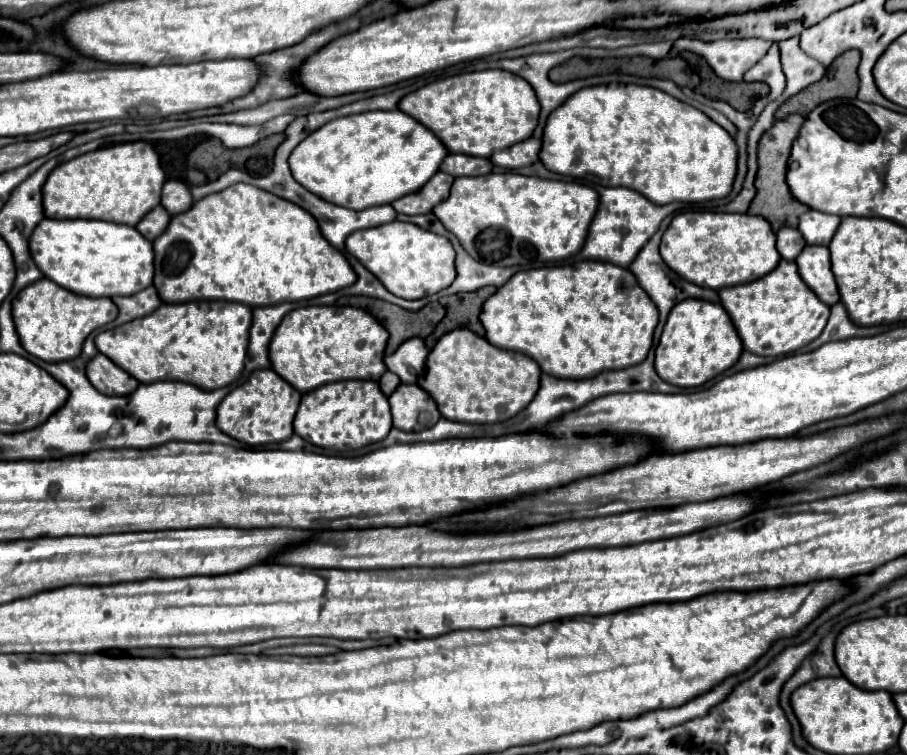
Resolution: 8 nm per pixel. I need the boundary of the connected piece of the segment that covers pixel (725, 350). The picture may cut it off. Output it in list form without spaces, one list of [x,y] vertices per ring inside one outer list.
[[[702,299],[680,301],[664,325],[656,347],[656,373],[676,387],[700,387],[716,375],[730,369],[742,353],[742,341],[732,325],[732,319],[720,303]]]

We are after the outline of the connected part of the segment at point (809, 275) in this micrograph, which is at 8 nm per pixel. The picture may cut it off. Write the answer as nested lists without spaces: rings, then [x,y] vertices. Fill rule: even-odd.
[[[806,245],[804,251],[796,259],[798,273],[802,281],[824,301],[826,305],[838,303],[838,287],[834,283],[834,275],[830,269],[830,251],[828,247]]]

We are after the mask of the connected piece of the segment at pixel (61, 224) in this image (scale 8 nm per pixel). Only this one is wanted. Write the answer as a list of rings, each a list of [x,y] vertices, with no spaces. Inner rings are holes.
[[[44,219],[30,237],[30,251],[44,277],[78,295],[132,295],[154,283],[152,243],[136,227],[122,223],[98,219]]]

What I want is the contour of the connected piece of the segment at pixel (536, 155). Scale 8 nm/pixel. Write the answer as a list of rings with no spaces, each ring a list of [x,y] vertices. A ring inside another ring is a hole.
[[[530,137],[528,141],[516,143],[504,151],[498,151],[490,157],[490,161],[502,169],[522,169],[540,159],[540,145],[542,141],[536,137]]]

